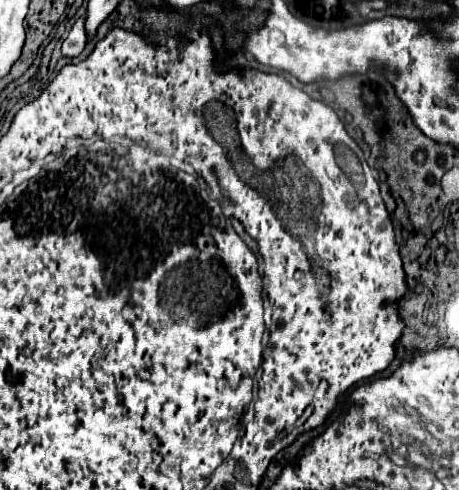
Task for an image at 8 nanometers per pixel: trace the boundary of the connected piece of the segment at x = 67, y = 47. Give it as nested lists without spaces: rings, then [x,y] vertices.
[[[80,18],[72,26],[68,38],[62,42],[62,56],[76,58],[84,50],[84,46],[86,46],[86,30],[84,30],[84,18]]]

